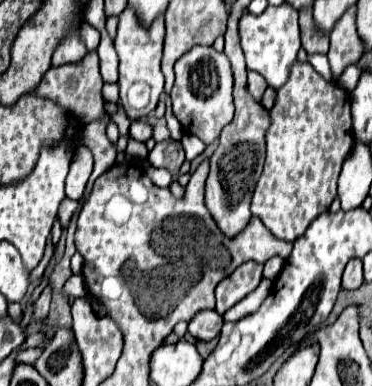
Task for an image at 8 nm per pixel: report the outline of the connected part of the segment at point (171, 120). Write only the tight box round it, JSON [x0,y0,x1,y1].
[165,94,184,141]

